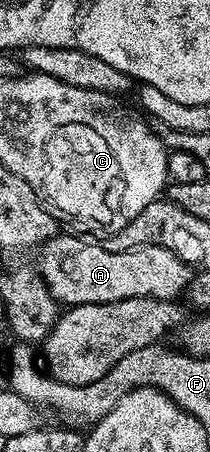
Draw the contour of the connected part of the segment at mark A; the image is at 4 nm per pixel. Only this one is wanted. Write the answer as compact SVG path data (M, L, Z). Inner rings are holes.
M59 232L38 247L38 272L52 298L64 307L109 304L130 298L175 300L191 285L192 267L165 248L138 246L136 250L109 252L106 246L95 242Z

